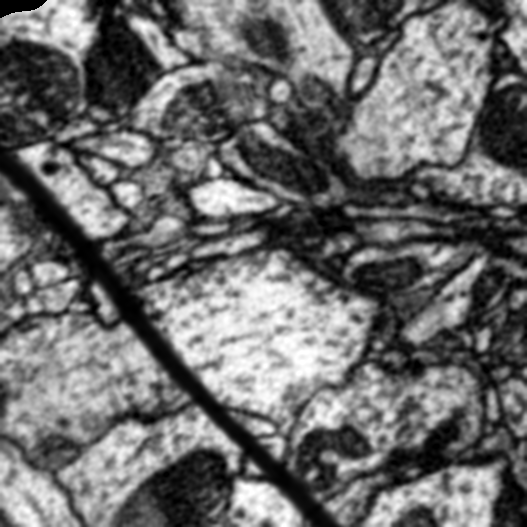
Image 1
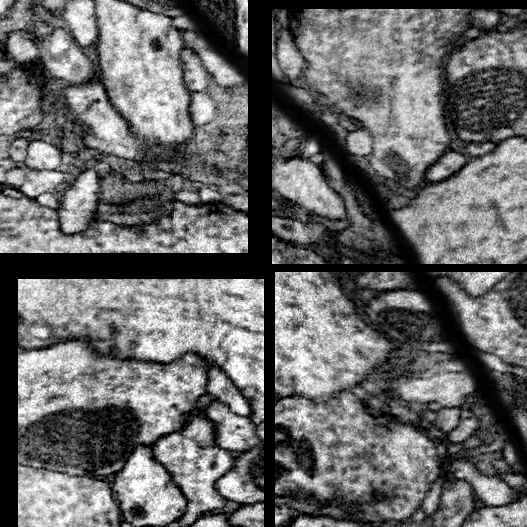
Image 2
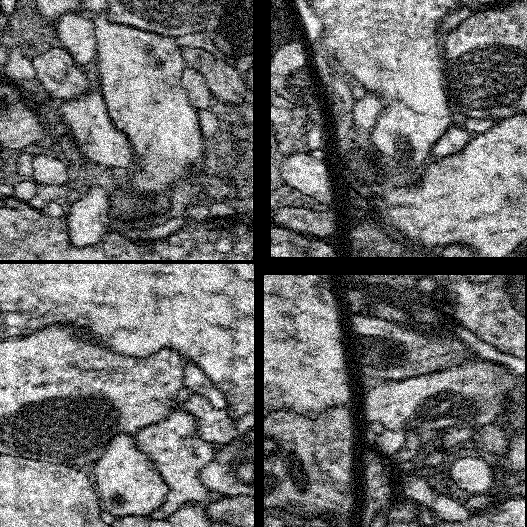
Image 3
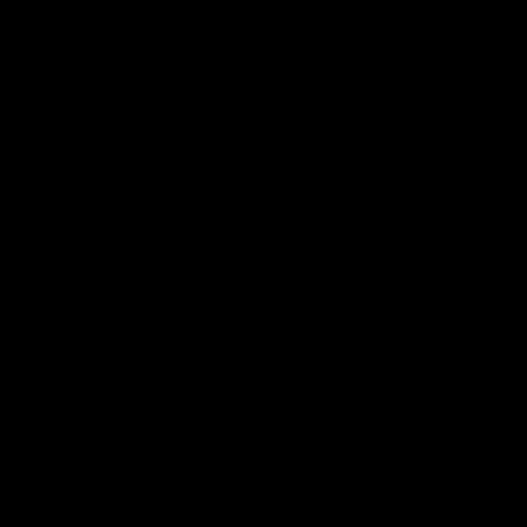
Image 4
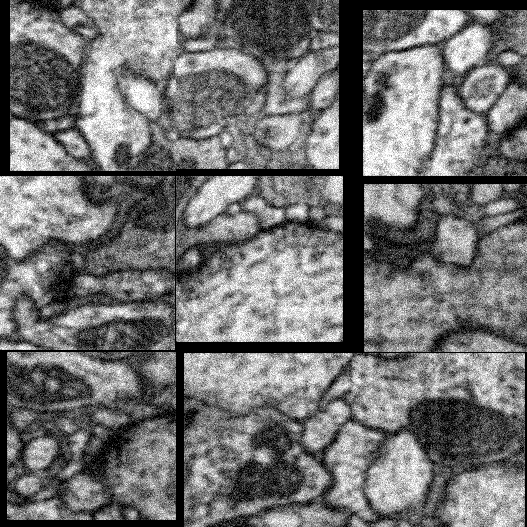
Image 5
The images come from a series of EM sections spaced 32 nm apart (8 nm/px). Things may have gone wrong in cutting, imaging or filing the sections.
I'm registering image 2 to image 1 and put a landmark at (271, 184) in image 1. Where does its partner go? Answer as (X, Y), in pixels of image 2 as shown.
(346, 192)

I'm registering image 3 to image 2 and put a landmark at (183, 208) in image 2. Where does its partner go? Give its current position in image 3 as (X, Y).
(191, 221)

